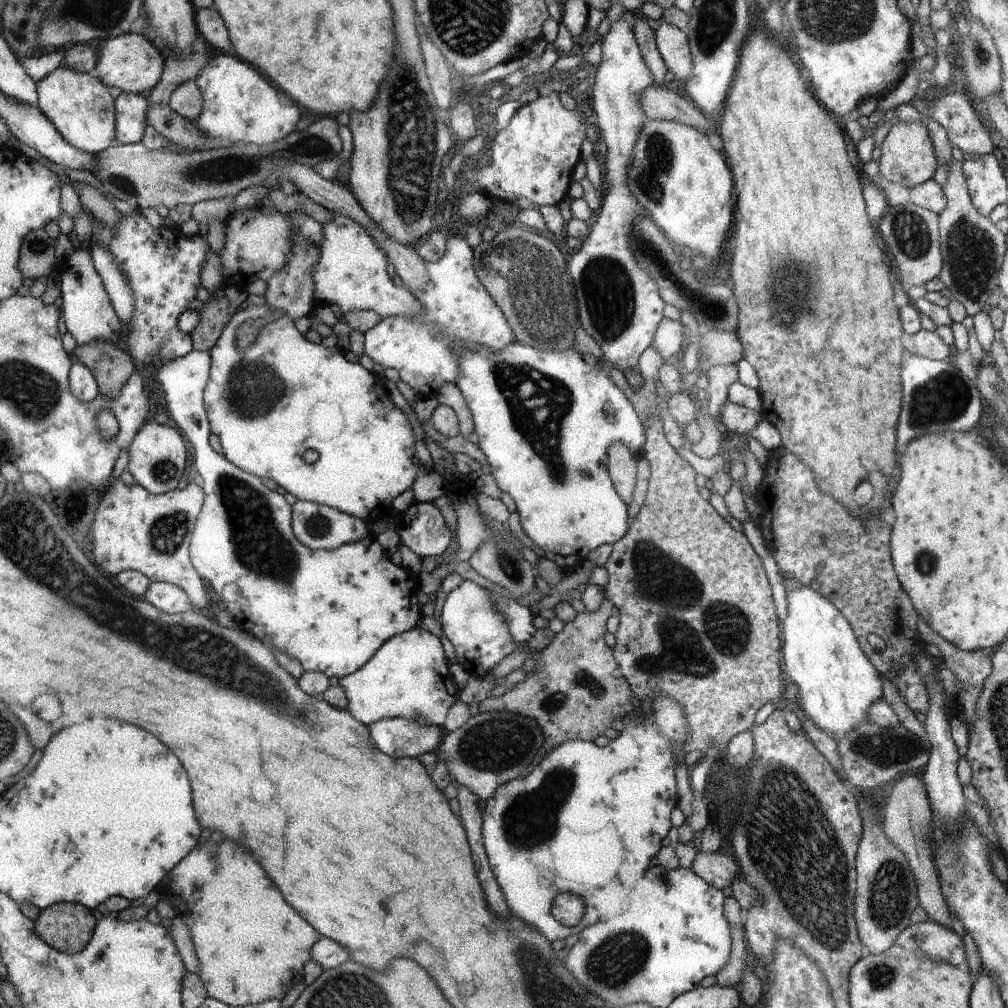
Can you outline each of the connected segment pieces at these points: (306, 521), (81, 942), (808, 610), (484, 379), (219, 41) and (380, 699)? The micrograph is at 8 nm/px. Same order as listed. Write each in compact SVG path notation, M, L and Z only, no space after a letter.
M297 501L291 506L291 510L294 537L309 550L337 550L346 544L364 541L369 536L366 522L334 508L309 501Z
M62 902L41 910L36 918L36 935L63 954L79 954L90 943L97 921L83 905Z
M798 582L796 588L785 593L787 614L780 624L782 654L788 676L796 684L800 708L804 716L808 716L820 730L832 738L836 735L844 737L861 723L868 721L868 708L882 700L882 688L879 673L872 662L860 649L858 640L847 622L847 619L827 600L819 590Z
M516 342L511 346L508 346L508 349L504 351L497 351L496 353L491 352L489 349L485 347L473 347L472 349L466 349L463 345L460 346L461 353L463 356L461 357L461 368L460 375L458 376L457 382L455 383L462 395L464 395L464 399L466 400L466 404L470 408L472 412L472 416L474 417L474 442L479 446L480 450L486 455L488 459L488 464L491 467L491 474L494 477L496 483L498 483L498 488L508 494L512 500L516 503L516 509L518 514L520 515L520 522L522 523L523 532L534 541L538 553L542 553L544 557L551 559L558 568L562 570L562 572L572 572L574 571L580 564L582 564L588 557L589 552L602 546L603 544L614 544L619 542L625 535L628 530L628 506L620 499L620 496L616 493L615 487L613 486L612 480L609 476L608 469L608 448L612 444L621 443L625 448L628 448L628 451L636 458L640 458L643 450L645 448L645 443L647 442L645 436L645 426L642 424L639 415L636 413L636 410L632 407L631 401L628 397L624 395L624 392L613 382L613 379L610 377L607 368L605 367L604 362L606 360L600 360L595 366L590 366L590 364L586 364L584 360L581 358L581 354L578 353L578 350L575 350L575 346L565 349L565 350L554 350L554 351L540 351L536 348L531 348L527 345L522 345Z
M214 8L195 10L195 28L202 42L208 42L214 48L224 50L224 54L234 55L226 26Z
M416 626L384 642L383 646L357 672L343 677L339 685L348 697L347 710L362 724L392 718L420 719L438 727L445 724L448 710L460 699L449 672L441 640Z

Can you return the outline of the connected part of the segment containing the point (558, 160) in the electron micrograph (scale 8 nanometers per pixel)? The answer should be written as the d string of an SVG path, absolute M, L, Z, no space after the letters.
M559 94L539 96L534 102L524 104L514 114L505 130L498 132L492 146L492 165L478 171L466 172L463 179L488 194L492 200L499 199L516 204L519 197L541 207L557 205L568 196L574 179L573 167L580 161L581 145L587 123L584 115L588 108L585 96L577 112L566 110L559 100Z

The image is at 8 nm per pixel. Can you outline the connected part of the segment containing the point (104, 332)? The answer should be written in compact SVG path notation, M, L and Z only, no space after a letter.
M79 247L75 252L57 264L60 276L60 291L62 297L61 312L68 332L78 345L84 345L97 339L117 342L120 336L127 335L126 324L113 312L106 292L101 284L100 276L94 269L90 252Z

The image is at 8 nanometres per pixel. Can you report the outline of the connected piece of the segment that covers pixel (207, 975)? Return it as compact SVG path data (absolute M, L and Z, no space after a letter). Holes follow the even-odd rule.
M210 840L210 842L202 842L202 844L194 846L194 849L188 856L167 875L167 878L159 888L159 893L162 900L166 900L168 904L172 905L177 916L182 916L182 918L186 919L186 924L190 931L190 938L196 949L198 967L200 968L200 970L196 972L196 976L206 990L207 997L211 997L232 1007L252 1005L273 999L281 1002L295 986L303 981L304 967L311 960L310 950L319 940L320 934L284 902L284 898L282 898L282 894L278 892L276 884L274 884L272 880L266 880L264 868L262 868L262 866L252 858L252 854L250 854L246 848L242 848L240 844L236 844L236 842L232 842L232 840L224 840L224 842L216 844L216 842ZM214 854L224 854L224 864L222 864L222 860L220 860L218 856L214 856Z

